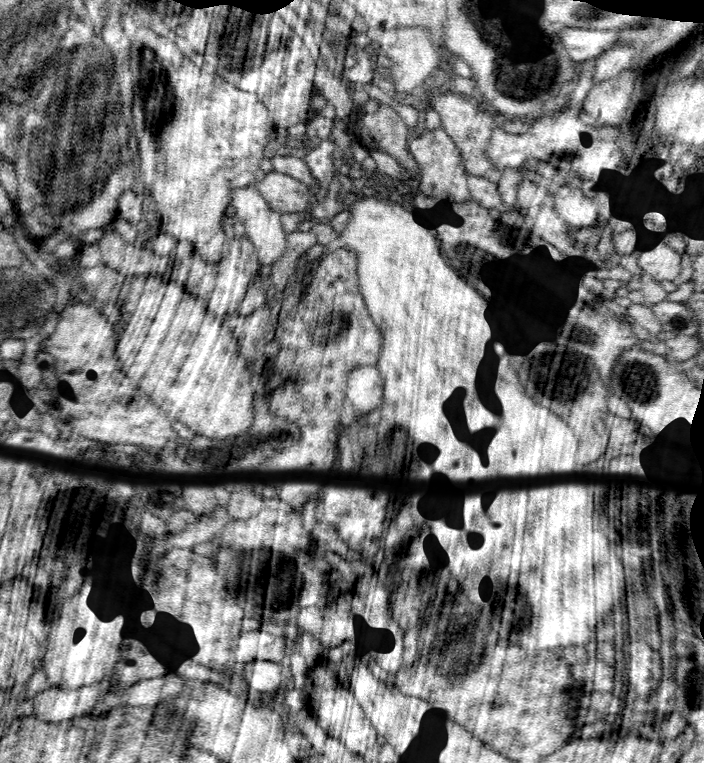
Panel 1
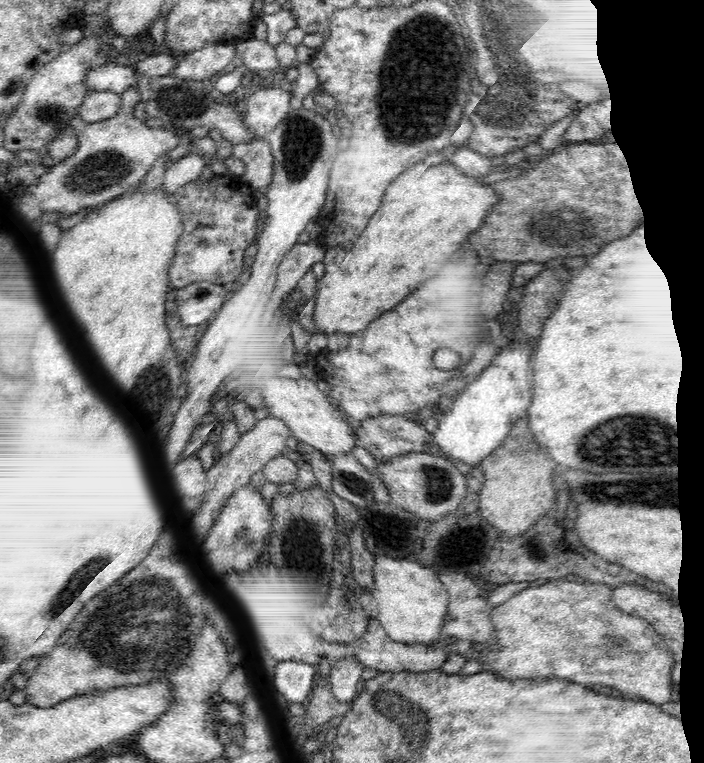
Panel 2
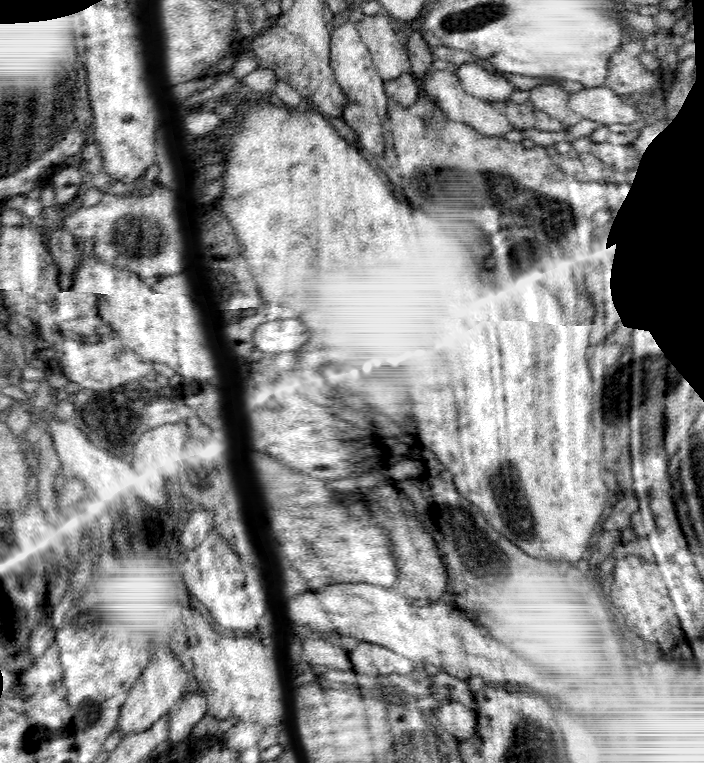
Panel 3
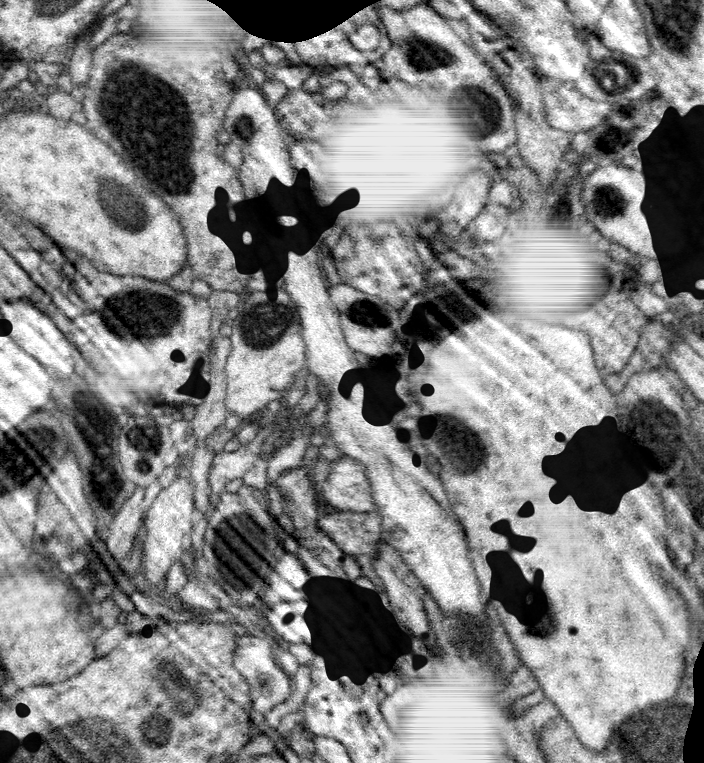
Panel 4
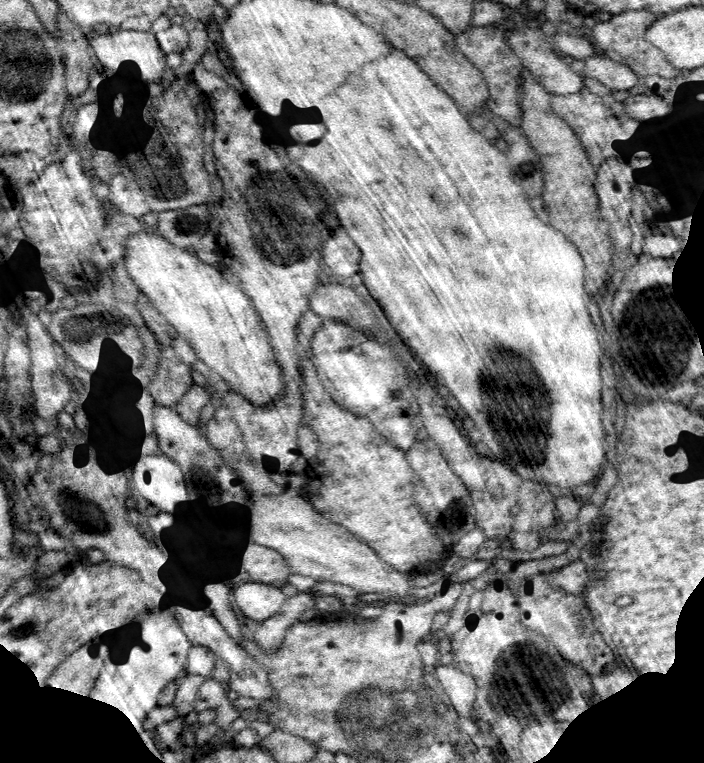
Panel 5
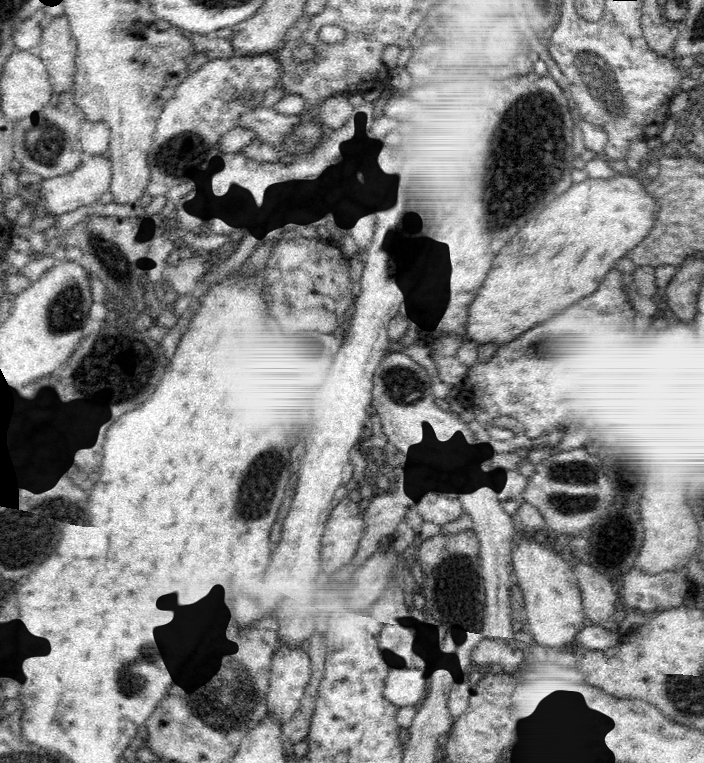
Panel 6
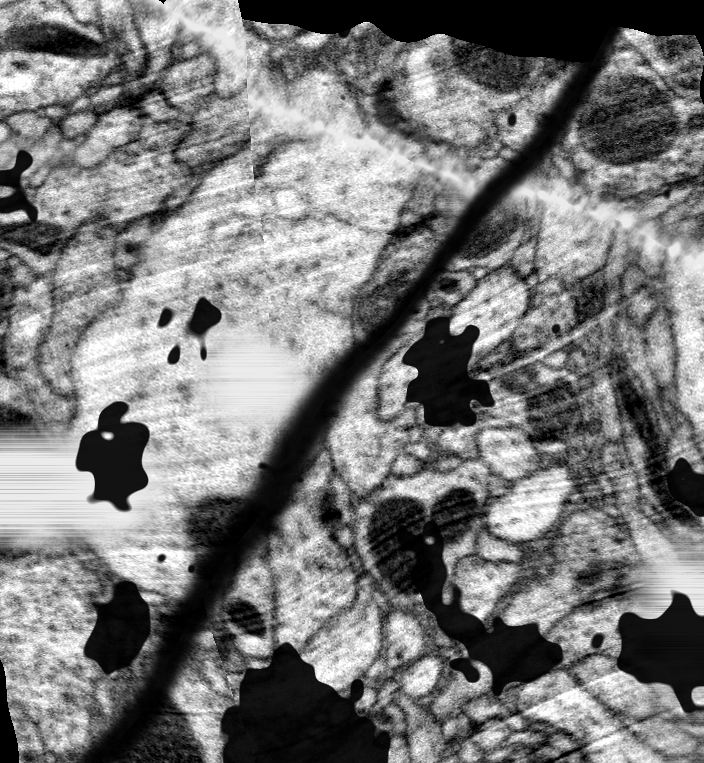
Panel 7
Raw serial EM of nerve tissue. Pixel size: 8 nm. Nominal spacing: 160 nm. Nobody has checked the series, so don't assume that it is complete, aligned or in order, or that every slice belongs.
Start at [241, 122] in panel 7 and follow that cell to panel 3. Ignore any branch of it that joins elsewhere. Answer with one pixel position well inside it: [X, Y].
[299, 45]

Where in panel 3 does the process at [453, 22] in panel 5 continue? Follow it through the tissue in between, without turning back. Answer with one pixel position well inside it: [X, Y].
[389, 58]

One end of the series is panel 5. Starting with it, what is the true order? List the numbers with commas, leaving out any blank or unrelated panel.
5, 7, 3, 1, 2, 6, 4

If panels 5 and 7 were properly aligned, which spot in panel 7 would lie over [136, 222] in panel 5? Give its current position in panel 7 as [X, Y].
[500, 279]

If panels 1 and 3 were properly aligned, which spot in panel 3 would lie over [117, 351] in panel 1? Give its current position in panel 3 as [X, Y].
[88, 301]

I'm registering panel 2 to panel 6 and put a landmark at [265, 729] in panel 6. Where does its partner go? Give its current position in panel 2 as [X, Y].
[194, 674]

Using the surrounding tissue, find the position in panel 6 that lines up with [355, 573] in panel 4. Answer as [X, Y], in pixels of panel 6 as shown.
[321, 636]

